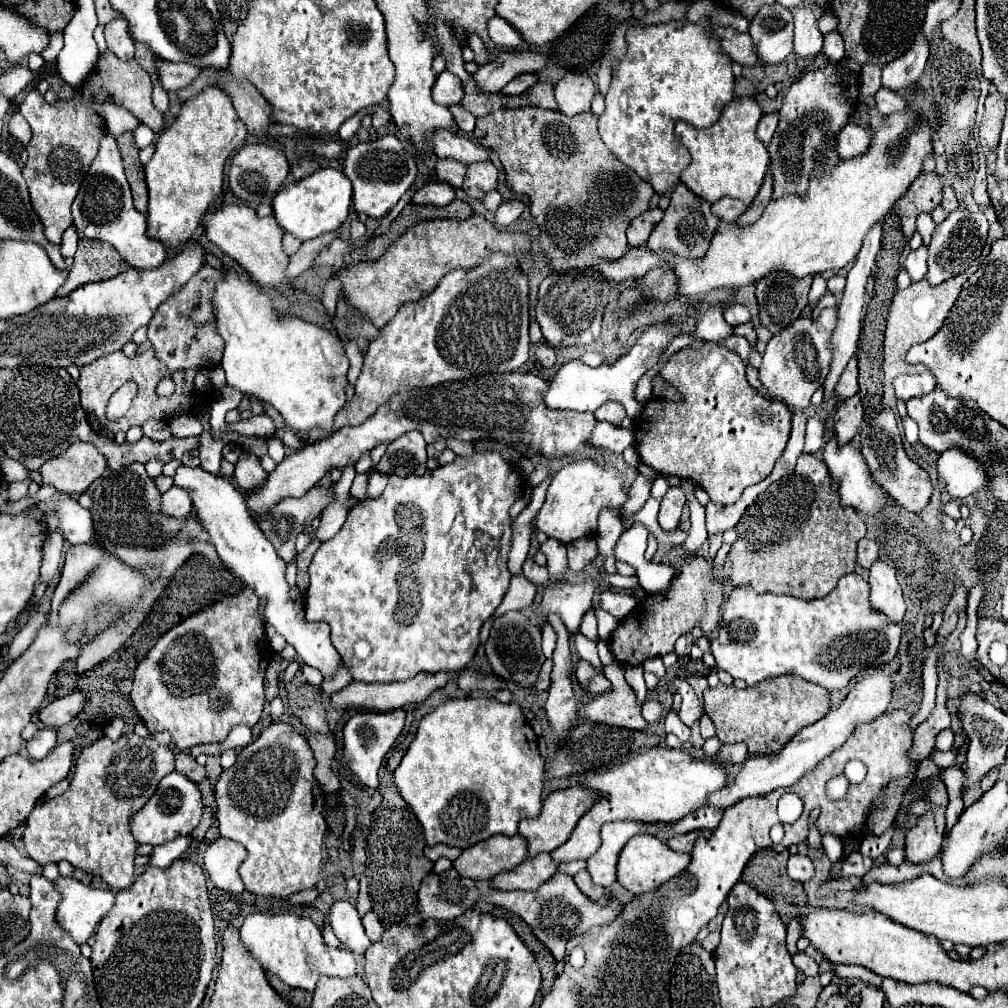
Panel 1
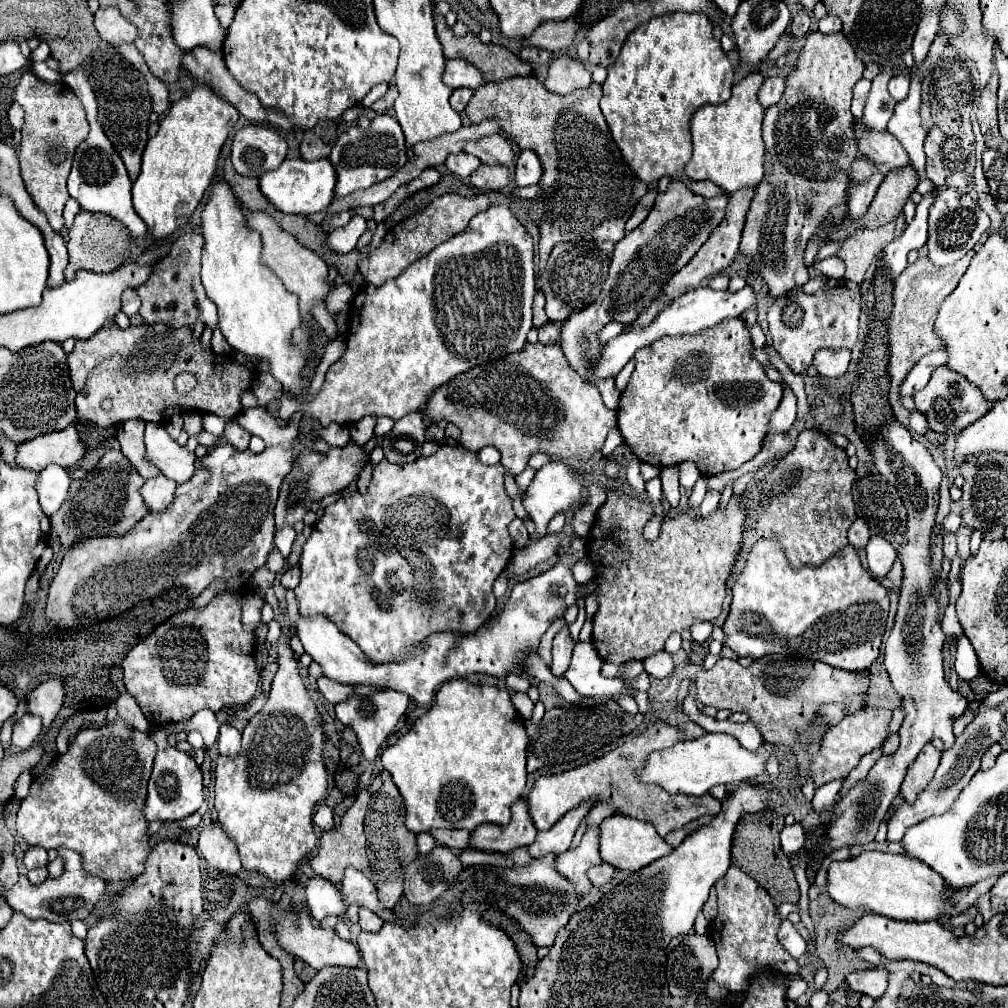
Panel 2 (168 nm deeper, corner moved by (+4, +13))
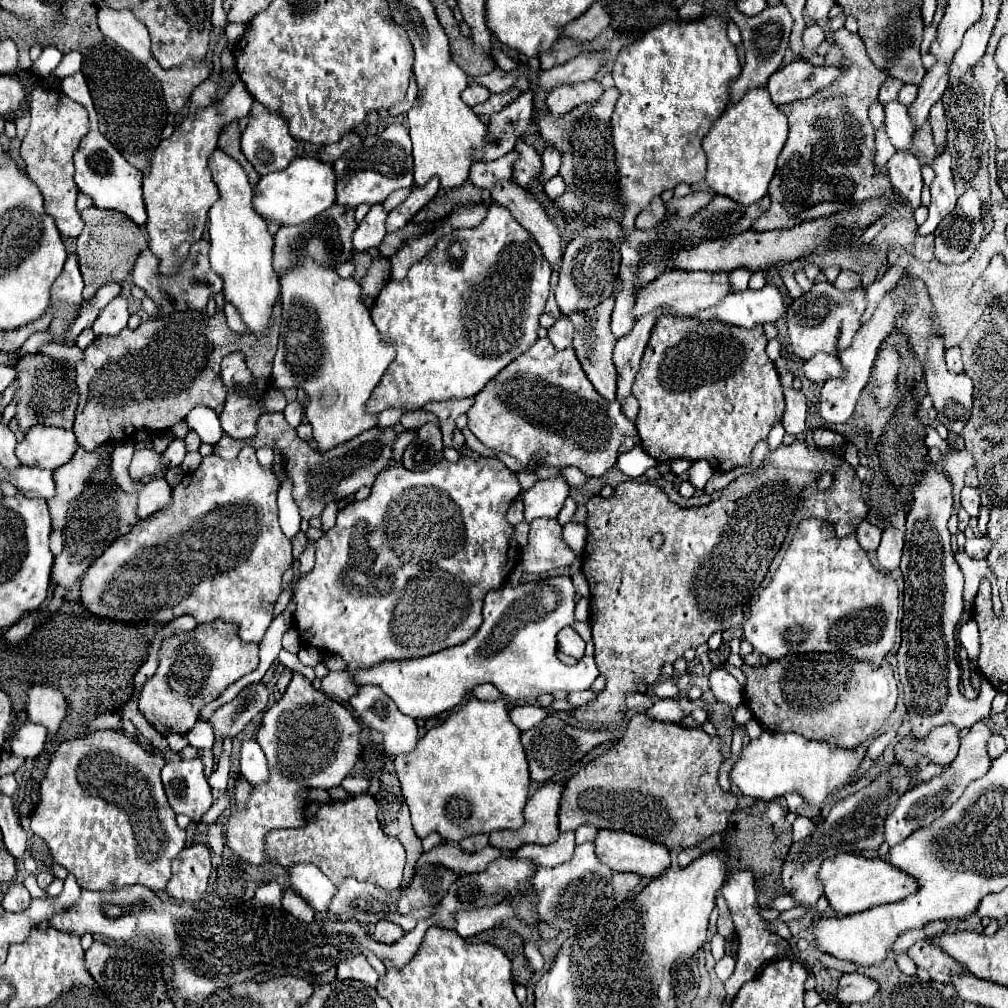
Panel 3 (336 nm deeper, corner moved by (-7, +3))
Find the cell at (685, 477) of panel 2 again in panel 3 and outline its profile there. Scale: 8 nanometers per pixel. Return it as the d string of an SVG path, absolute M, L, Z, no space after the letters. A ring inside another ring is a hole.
M698 460L698 462L694 462L694 464L690 466L688 472L690 472L690 474L688 474L688 482L694 484L696 492L704 490L704 484L706 484L708 478L714 474L714 470L710 468L710 464L708 464L706 460Z

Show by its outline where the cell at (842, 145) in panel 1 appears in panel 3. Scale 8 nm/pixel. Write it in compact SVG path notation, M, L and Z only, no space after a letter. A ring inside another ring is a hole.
M894 154L892 168L888 168L888 176L894 190L906 196L908 204L916 210L920 206L920 192L924 186L918 158L914 154Z

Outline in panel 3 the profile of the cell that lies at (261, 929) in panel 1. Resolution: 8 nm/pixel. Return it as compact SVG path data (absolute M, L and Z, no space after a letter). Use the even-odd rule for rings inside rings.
M358 954L358 956L342 960L338 964L338 980L346 980L346 978L360 980L360 982L366 982L370 986L376 986L378 972L368 964L368 960L362 954Z

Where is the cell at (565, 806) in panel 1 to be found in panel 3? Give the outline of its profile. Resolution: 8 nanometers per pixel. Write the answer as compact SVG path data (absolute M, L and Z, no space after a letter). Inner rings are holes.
M636 714L628 722L626 734L616 746L606 750L600 758L592 760L586 768L566 780L558 812L560 832L576 830L580 824L592 824L596 828L638 834L668 846L672 852L696 846L712 834L722 834L728 828L728 818L736 808L736 796L722 792L718 786L720 764L722 754L718 736L708 736L702 730L680 728L678 724L654 722L644 714Z

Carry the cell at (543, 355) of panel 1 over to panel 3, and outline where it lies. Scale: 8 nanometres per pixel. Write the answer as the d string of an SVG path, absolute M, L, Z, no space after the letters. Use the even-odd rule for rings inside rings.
M560 316L556 320L556 324L548 330L548 338L554 344L554 348L558 348L558 350L568 348L572 344L572 338L574 338L574 324L568 318Z

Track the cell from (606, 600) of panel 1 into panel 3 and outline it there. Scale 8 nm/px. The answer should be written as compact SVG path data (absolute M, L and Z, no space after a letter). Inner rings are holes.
M578 570L578 572L572 576L572 582L574 582L574 586L576 586L576 592L578 592L582 598L588 598L588 596L590 596L590 588L588 588L588 582L586 582L582 570Z

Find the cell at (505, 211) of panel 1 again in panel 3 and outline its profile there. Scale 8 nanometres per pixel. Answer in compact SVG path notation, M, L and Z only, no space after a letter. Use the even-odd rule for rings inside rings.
M548 146L544 150L544 154L542 154L542 172L538 176L538 182L546 184L548 180L552 180L558 174L558 170L560 170L560 162L562 162L562 158L560 158L558 150Z

